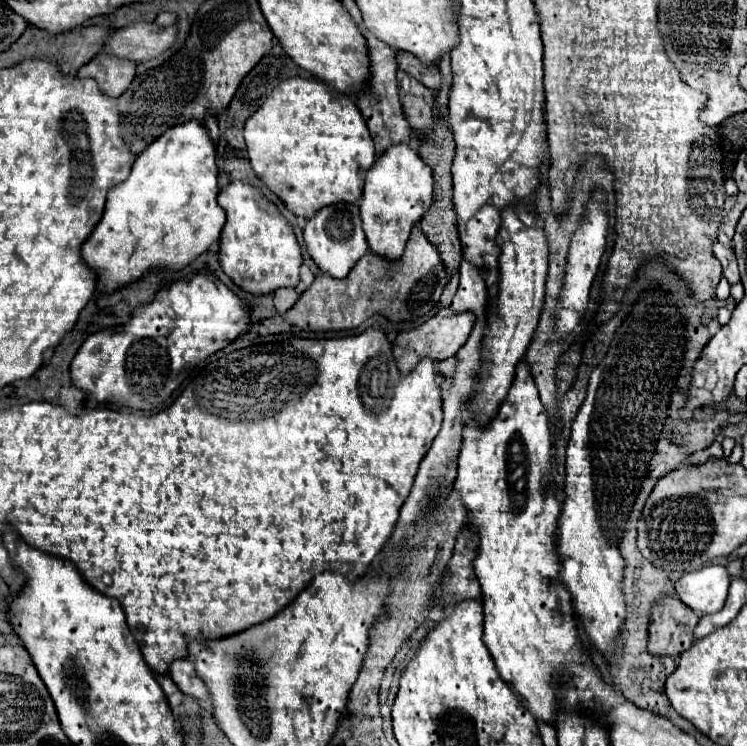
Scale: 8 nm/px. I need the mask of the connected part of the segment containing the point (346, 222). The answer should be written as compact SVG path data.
M338 202L320 208L312 218L308 218L304 226L304 242L308 254L322 272L328 272L334 278L346 278L352 266L368 250L366 234L362 230L362 220L360 220L360 208L350 202Z

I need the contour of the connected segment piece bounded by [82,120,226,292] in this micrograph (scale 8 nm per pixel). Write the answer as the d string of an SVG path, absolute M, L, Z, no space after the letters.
M188 120L186 124L172 126L138 154L126 182L110 188L104 216L86 240L86 248L82 248L82 254L86 256L86 262L94 264L94 268L102 268L98 276L106 292L112 292L132 280L138 280L150 268L168 266L180 270L186 264L190 264L198 254L206 252L210 244L220 238L226 212L216 198L216 144L210 138L208 128L200 120Z

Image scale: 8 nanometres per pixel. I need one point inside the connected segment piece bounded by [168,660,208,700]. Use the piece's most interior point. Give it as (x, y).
(182, 672)

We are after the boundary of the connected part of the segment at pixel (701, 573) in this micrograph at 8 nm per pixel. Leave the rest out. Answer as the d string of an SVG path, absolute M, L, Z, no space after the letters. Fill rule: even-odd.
M710 564L700 570L684 574L676 582L676 594L694 612L714 614L724 606L728 598L728 586L730 574L726 566Z

